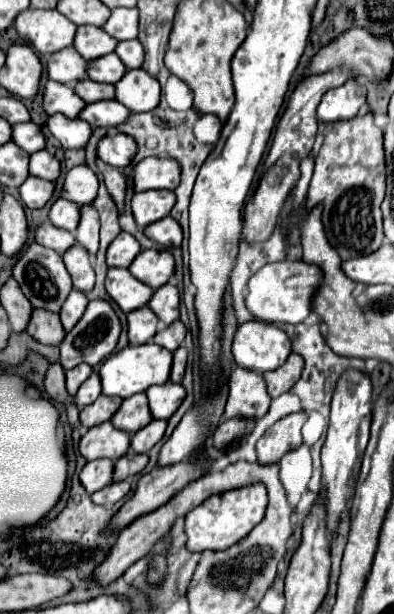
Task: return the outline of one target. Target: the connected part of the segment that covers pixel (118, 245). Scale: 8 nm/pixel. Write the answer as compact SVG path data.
M119 233L117 239L113 239L113 245L107 249L107 265L109 267L129 267L129 263L135 259L135 255L141 251L137 239L129 233Z

